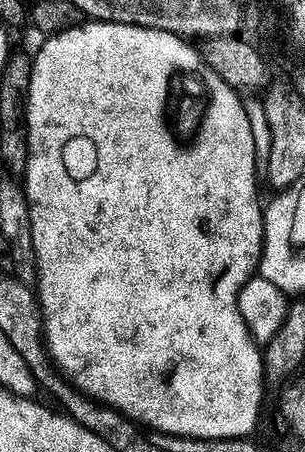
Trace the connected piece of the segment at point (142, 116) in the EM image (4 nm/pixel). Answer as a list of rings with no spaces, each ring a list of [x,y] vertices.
[[[85,20],[80,25],[70,27],[43,39],[40,51],[32,58],[32,79],[28,89],[28,163],[22,179],[22,189],[28,198],[28,211],[30,212],[30,228],[34,236],[34,252],[38,259],[38,305],[43,317],[45,337],[55,363],[59,369],[81,390],[91,398],[100,400],[105,396],[104,389],[108,386],[107,405],[113,410],[126,412],[127,417],[138,420],[141,427],[158,429],[162,433],[172,434],[172,398],[164,398],[164,390],[156,390],[156,374],[164,374],[164,366],[172,366],[172,358],[204,358],[204,350],[224,350],[228,348],[228,342],[236,342],[236,318],[240,315],[238,306],[239,290],[247,284],[249,278],[257,273],[260,264],[260,253],[264,247],[264,211],[262,201],[256,195],[256,161],[254,160],[254,135],[250,133],[250,120],[246,116],[244,107],[245,99],[230,84],[226,84],[218,76],[218,72],[212,70],[208,73],[208,86],[212,86],[212,111],[208,113],[208,122],[204,125],[204,134],[200,134],[200,143],[195,148],[181,145],[175,142],[173,131],[160,126],[160,102],[164,102],[164,78],[168,78],[168,70],[176,70],[176,66],[184,66],[184,70],[192,70],[192,66],[201,66],[204,59],[201,51],[196,50],[191,41],[185,40],[181,35],[171,34],[165,30],[151,30],[145,26],[131,26],[121,22],[102,22],[99,20]]]

